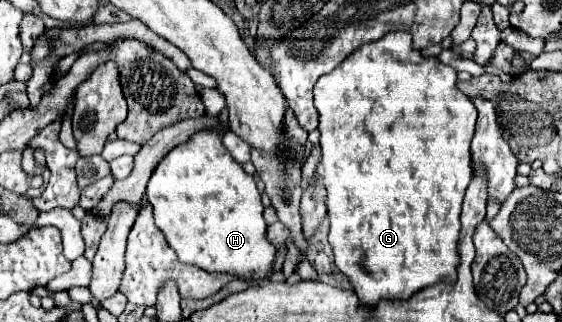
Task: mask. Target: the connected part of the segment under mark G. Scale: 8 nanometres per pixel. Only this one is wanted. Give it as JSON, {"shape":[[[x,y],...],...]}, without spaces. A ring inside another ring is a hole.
{"shape":[[[395,30],[377,42],[363,44],[337,70],[323,74],[313,96],[319,112],[323,184],[331,220],[329,244],[335,252],[335,266],[349,276],[361,302],[409,298],[423,286],[455,282],[459,214],[473,176],[469,144],[477,120],[473,102],[457,90],[457,72],[439,58],[425,58],[421,50],[413,50],[411,34]]]}

